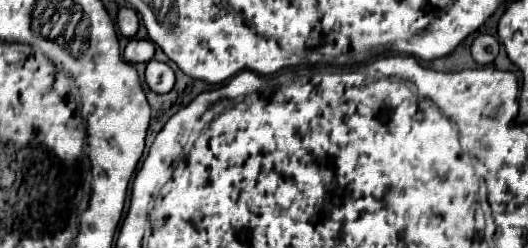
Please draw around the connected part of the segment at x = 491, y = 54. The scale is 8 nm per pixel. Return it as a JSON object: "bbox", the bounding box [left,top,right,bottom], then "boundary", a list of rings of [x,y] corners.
{"bbox":[471,36,499,66],"boundary":[[[477,36],[471,44],[471,56],[477,64],[485,66],[485,64],[491,64],[495,60],[499,52],[499,42],[493,38],[493,36]]]}

